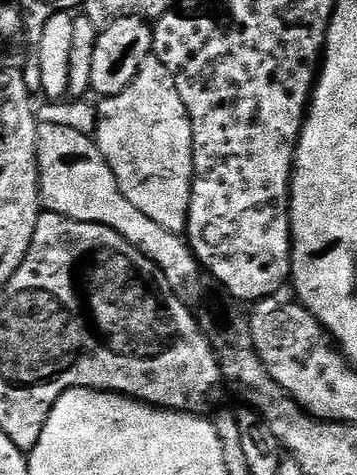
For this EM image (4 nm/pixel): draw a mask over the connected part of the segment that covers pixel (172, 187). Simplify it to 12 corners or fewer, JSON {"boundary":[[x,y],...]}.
{"boundary":[[147,57],[93,140],[121,195],[186,234],[193,123]]}

